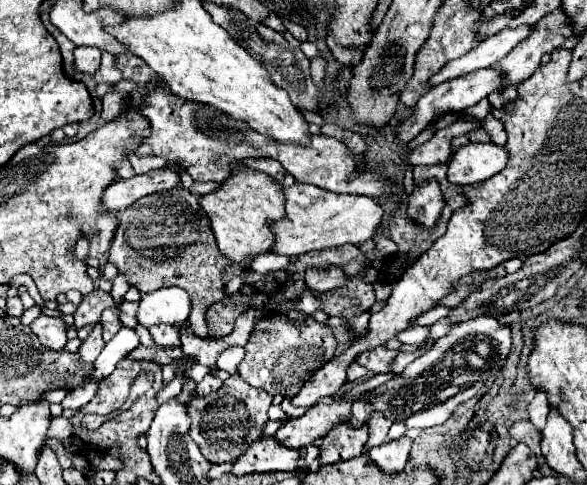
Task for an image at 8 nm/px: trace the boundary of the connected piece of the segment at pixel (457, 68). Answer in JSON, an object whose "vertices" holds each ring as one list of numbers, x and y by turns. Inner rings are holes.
{"vertices":[[523,25,517,29,501,29,497,35,481,41,475,49,471,49,471,53,455,59,455,61,449,61,439,73,435,73,429,79,429,85,437,87,455,77,463,77,477,69,491,67,495,61,501,61,519,41,523,41,523,37,527,37,529,31,531,31,531,27,523,27]]}

